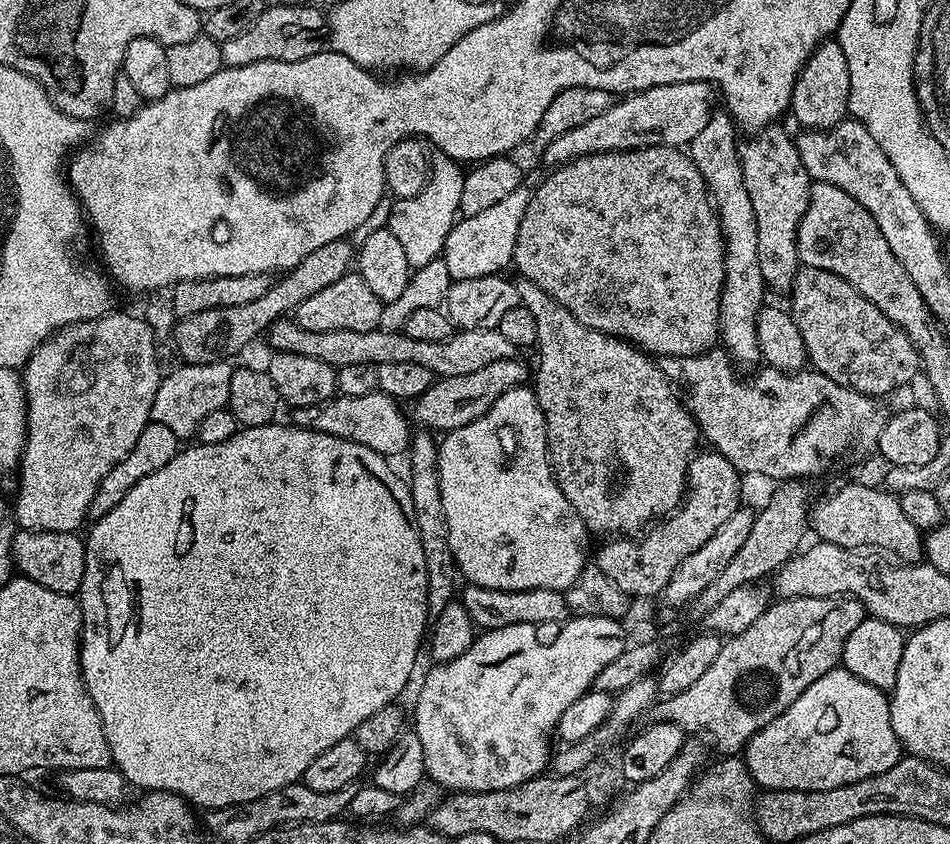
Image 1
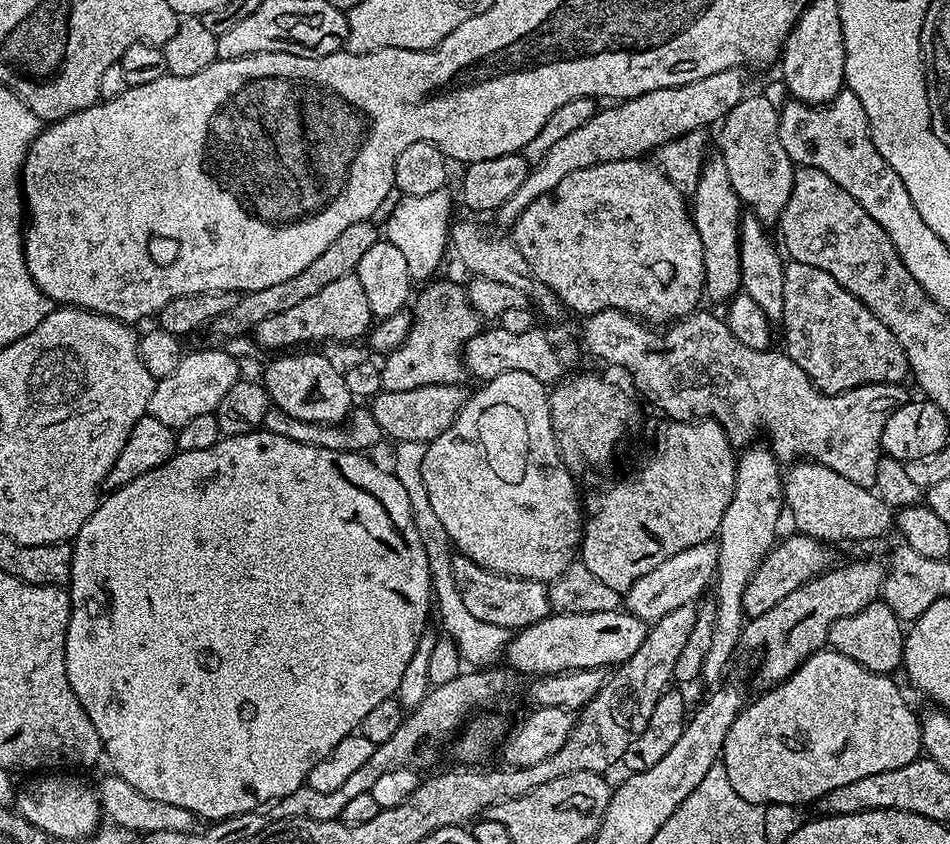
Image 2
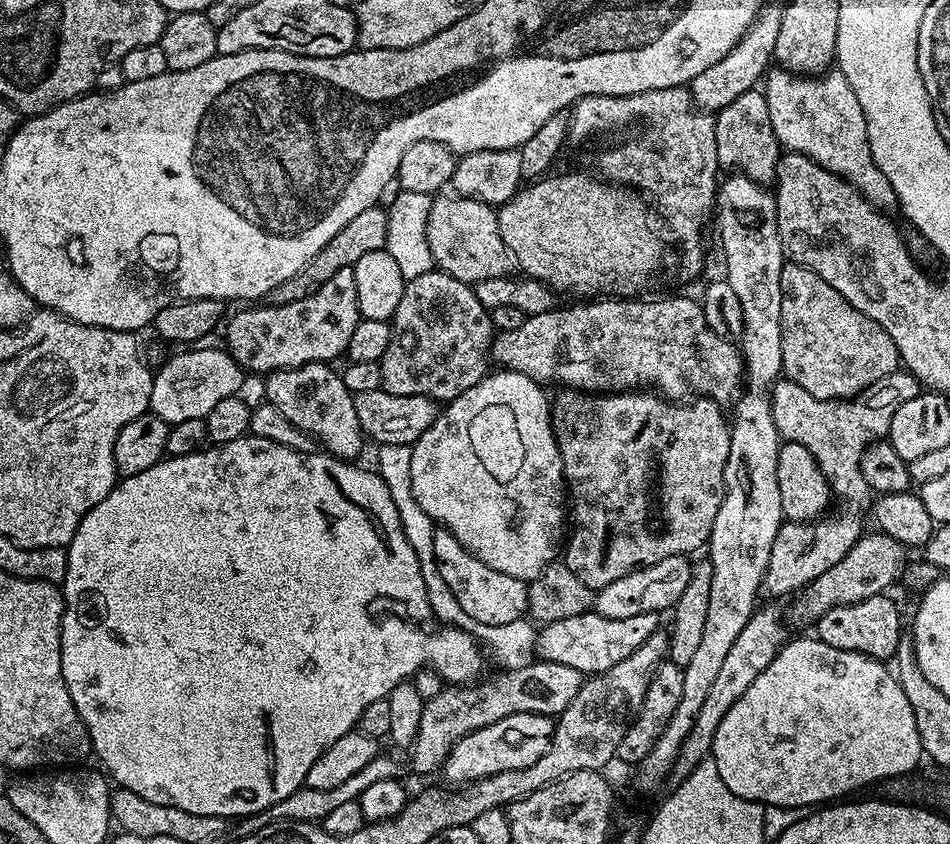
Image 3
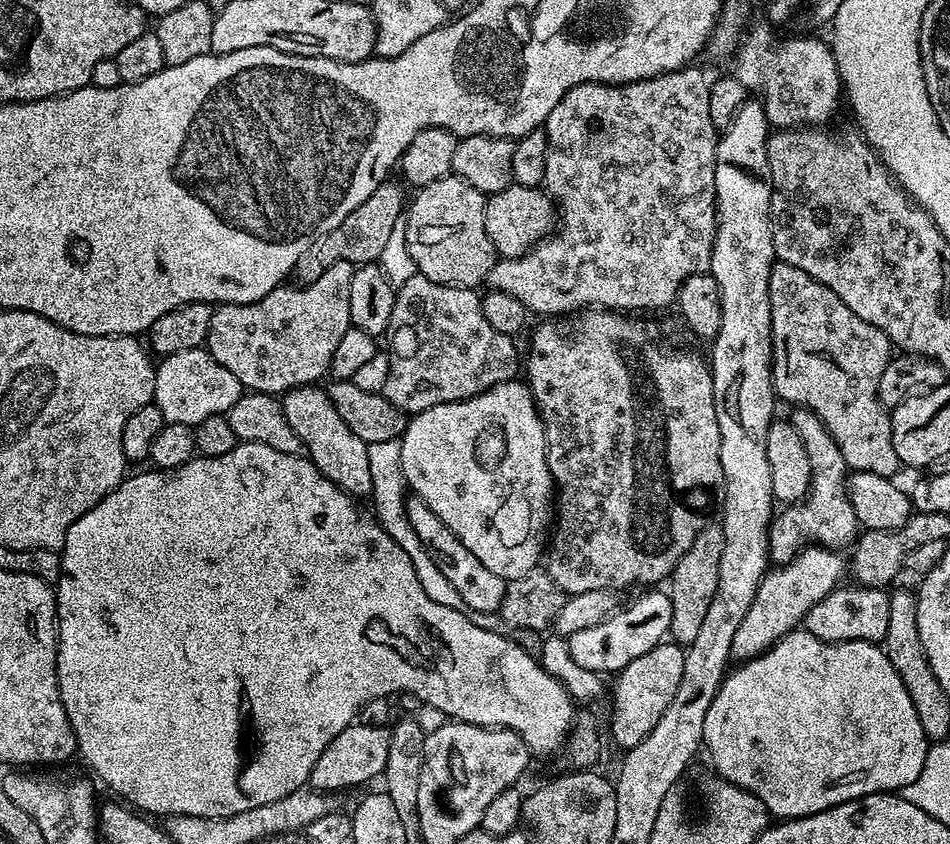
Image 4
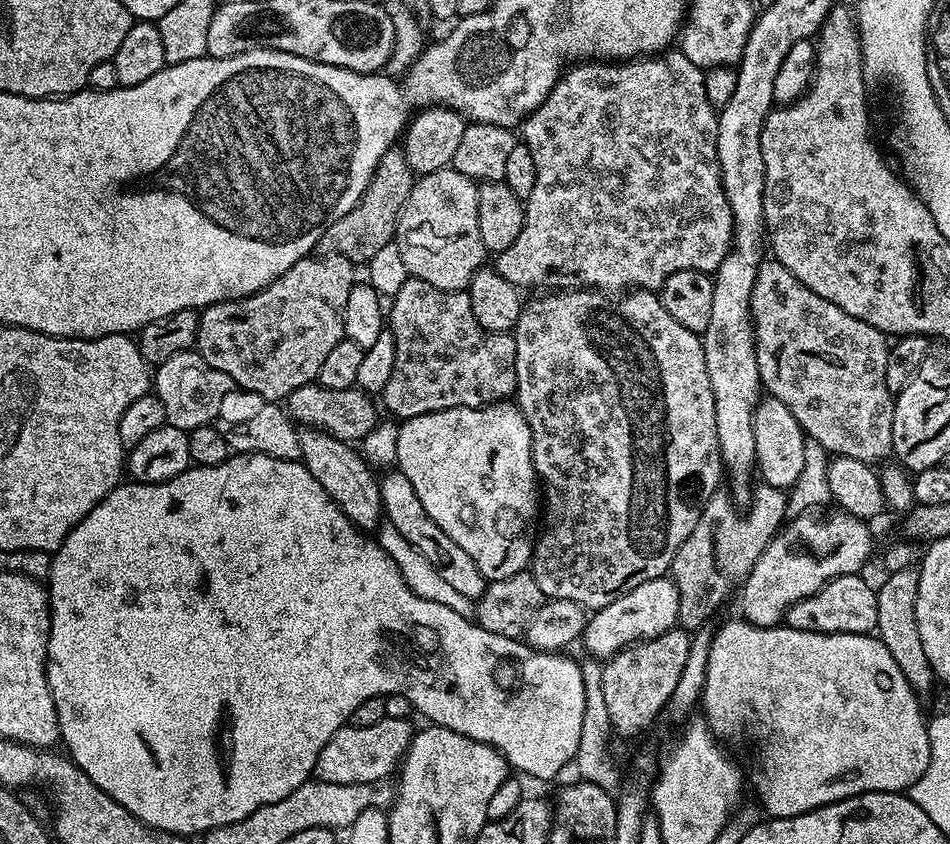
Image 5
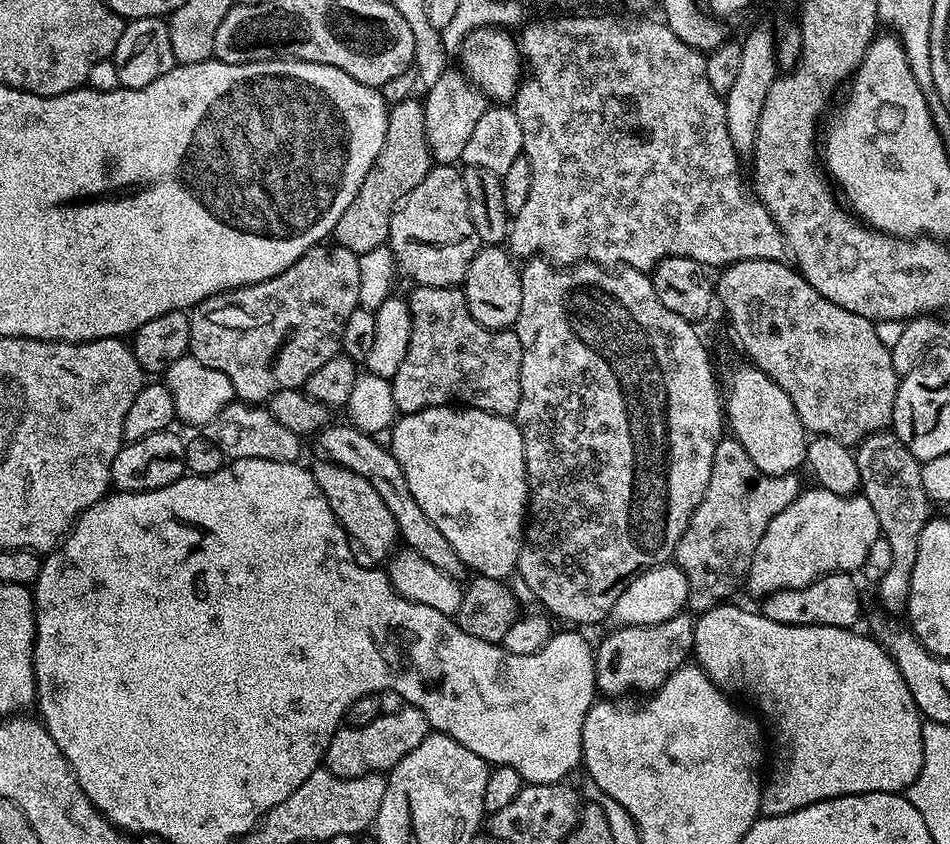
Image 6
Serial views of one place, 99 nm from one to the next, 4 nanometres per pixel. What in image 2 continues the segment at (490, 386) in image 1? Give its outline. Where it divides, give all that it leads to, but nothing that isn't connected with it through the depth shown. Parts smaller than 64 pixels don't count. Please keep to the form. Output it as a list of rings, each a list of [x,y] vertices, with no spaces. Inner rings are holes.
[[[439,384],[438,386],[418,386],[418,390],[394,390],[386,392],[381,390],[377,396],[373,396],[370,401],[370,407],[374,414],[374,422],[378,422],[381,433],[388,436],[392,442],[405,440],[406,442],[422,442],[427,444],[428,441],[438,438],[458,418],[462,406],[468,400],[470,395],[469,389],[464,389],[460,384]]]

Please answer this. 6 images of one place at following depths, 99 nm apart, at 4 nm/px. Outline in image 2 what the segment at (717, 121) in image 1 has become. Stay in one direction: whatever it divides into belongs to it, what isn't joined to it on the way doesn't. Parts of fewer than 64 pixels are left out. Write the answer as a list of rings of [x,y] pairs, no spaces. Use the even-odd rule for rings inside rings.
[[[712,154],[700,165],[700,174],[694,185],[696,204],[691,205],[692,221],[696,223],[699,237],[702,238],[704,251],[704,291],[707,299],[723,305],[741,291],[742,266],[740,265],[740,221],[742,219],[742,205],[734,186],[730,182],[730,174],[726,174],[726,162],[718,154]]]

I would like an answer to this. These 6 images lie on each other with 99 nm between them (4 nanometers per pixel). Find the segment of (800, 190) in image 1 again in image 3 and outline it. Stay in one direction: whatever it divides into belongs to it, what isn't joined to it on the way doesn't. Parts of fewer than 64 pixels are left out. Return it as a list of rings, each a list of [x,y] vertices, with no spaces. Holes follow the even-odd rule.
[[[759,87],[746,90],[746,94],[734,98],[730,106],[715,113],[714,139],[718,141],[718,162],[721,169],[735,170],[741,176],[749,176],[755,184],[771,185],[776,178],[782,149],[770,126],[770,106]]]

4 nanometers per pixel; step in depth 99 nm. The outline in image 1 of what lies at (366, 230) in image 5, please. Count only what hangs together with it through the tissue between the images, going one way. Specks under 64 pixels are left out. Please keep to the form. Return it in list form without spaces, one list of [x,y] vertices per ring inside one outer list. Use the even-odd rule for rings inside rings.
[[[348,238],[326,242],[326,246],[318,246],[314,254],[306,254],[306,258],[298,266],[288,269],[277,282],[269,283],[266,294],[262,298],[254,298],[254,302],[242,302],[238,306],[222,306],[214,310],[202,310],[202,314],[181,316],[170,329],[170,337],[180,347],[180,360],[185,364],[218,364],[231,361],[247,344],[263,337],[271,329],[275,320],[283,319],[295,313],[296,308],[306,298],[318,294],[318,290],[338,282],[338,278],[349,275],[354,268],[354,247]]]

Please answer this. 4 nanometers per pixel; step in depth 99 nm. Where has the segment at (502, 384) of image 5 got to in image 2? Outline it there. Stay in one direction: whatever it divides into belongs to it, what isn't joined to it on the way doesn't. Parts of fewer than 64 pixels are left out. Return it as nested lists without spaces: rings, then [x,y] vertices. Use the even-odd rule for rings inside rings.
[[[452,280],[428,282],[424,288],[424,316],[417,315],[412,322],[412,329],[408,337],[393,352],[383,357],[380,369],[382,370],[382,389],[386,392],[394,390],[418,390],[418,386],[438,386],[439,384],[460,384],[466,376],[464,366],[464,344],[474,338],[476,332],[481,331],[482,317],[468,304],[468,294]]]

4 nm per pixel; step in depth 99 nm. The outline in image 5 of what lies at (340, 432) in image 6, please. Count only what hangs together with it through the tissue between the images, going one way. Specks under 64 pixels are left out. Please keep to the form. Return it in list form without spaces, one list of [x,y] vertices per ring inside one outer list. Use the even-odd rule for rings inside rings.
[[[398,470],[385,472],[388,473],[381,475],[378,483],[382,512],[387,523],[392,524],[402,534],[402,538],[406,538],[406,542],[410,542],[410,546],[414,546],[414,550],[418,550],[418,554],[422,554],[422,558],[426,558],[426,562],[430,562],[430,566],[434,566],[434,570],[442,574],[442,579],[454,590],[458,590],[458,594],[473,602],[479,600],[480,595],[484,593],[486,581],[482,570],[474,566],[474,558],[470,558],[470,554],[466,554],[466,550],[462,550],[462,546],[458,546],[458,542],[454,542],[454,538],[450,538],[450,534],[442,530],[442,526],[438,526],[428,517],[406,474]]]

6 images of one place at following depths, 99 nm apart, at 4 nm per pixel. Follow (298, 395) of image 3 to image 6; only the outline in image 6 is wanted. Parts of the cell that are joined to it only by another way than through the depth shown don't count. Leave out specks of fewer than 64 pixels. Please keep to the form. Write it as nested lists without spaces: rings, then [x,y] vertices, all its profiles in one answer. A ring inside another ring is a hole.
[[[320,458],[316,465],[311,465],[310,471],[318,482],[318,490],[326,494],[326,502],[334,518],[338,518],[338,522],[348,533],[349,541],[354,542],[357,549],[365,548],[369,561],[387,561],[397,547],[398,533],[394,518],[390,510],[386,510],[386,502],[382,502],[378,490],[374,490],[374,486],[370,486],[370,482],[362,478],[362,474],[354,474],[354,470],[343,468],[327,458]]]

